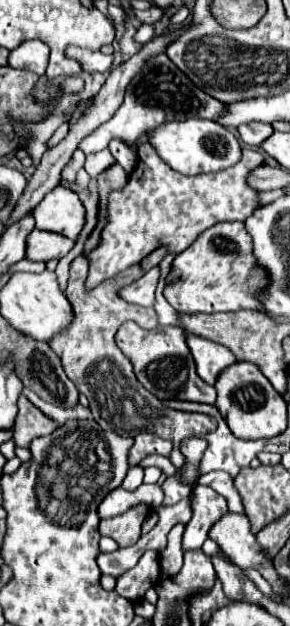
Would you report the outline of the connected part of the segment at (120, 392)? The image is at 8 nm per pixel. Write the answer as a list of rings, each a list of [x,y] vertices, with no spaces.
[[[76,257],[70,265],[70,279],[66,287],[66,297],[72,303],[74,319],[68,325],[68,329],[62,329],[50,339],[50,347],[56,351],[56,355],[62,359],[66,375],[76,383],[78,391],[88,397],[88,405],[92,411],[94,421],[102,429],[112,429],[116,433],[156,433],[162,439],[168,439],[174,443],[174,451],[170,455],[170,461],[180,469],[184,459],[180,457],[178,445],[186,437],[194,435],[206,435],[216,431],[216,419],[200,413],[182,413],[164,409],[162,401],[152,397],[136,379],[132,371],[132,363],[126,359],[126,355],[118,349],[114,343],[114,335],[120,329],[122,323],[132,320],[143,329],[150,330],[158,326],[158,316],[154,309],[138,307],[122,301],[118,297],[118,289],[136,281],[142,277],[140,265],[134,265],[132,269],[126,269],[124,273],[118,273],[116,277],[104,281],[92,291],[84,289],[84,281],[88,275],[88,261],[84,257]]]

